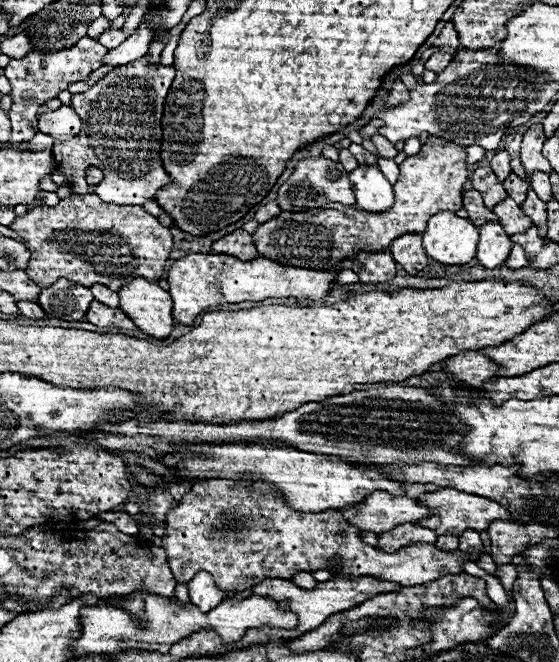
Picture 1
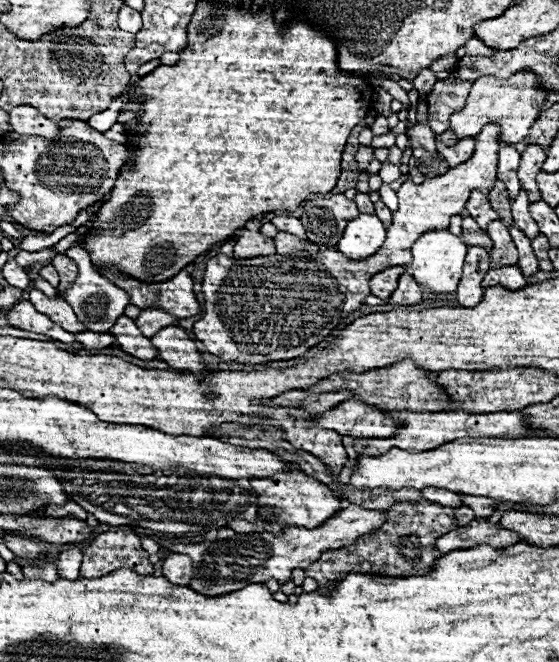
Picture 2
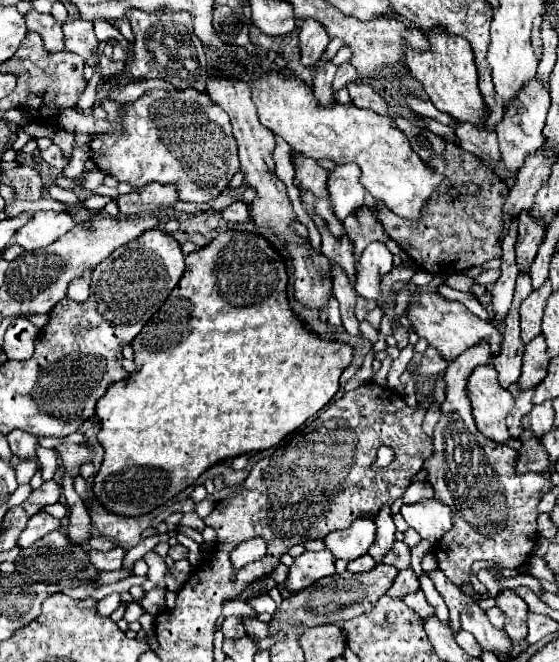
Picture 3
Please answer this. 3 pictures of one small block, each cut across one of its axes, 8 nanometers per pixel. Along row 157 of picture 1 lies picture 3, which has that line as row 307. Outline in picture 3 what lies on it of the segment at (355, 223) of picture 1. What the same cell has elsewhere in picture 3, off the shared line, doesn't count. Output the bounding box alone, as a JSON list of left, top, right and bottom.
[408,292,502,362]

